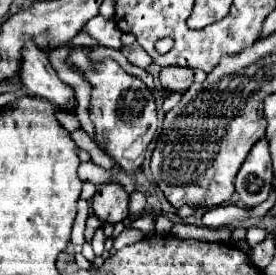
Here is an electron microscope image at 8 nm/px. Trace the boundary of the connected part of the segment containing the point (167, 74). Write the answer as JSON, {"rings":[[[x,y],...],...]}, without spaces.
{"rings":[[[179,66],[161,68],[161,84],[169,92],[185,92],[193,84],[193,70]]]}

